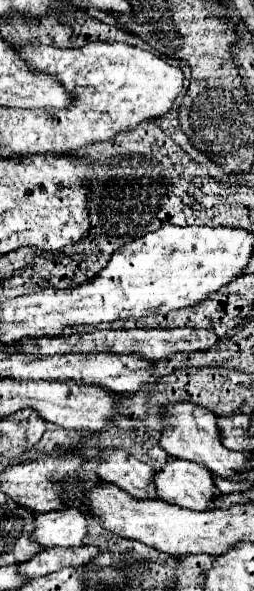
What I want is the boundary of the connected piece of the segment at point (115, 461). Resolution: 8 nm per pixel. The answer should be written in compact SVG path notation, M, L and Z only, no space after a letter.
M122 450L104 452L104 464L100 464L98 468L98 476L104 482L122 488L132 498L140 500L158 498L154 484L154 470Z

